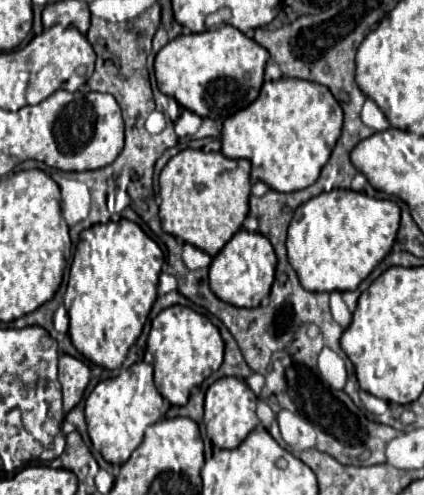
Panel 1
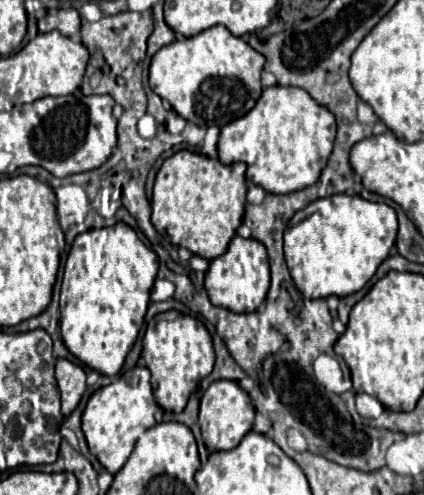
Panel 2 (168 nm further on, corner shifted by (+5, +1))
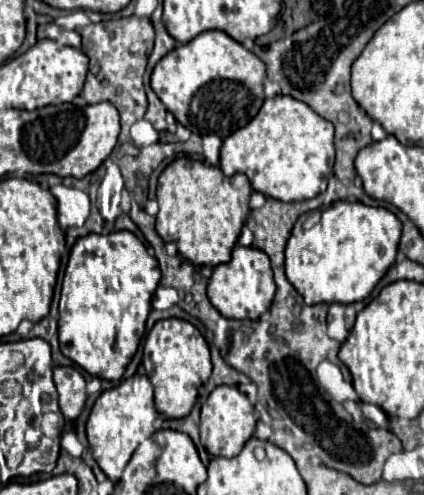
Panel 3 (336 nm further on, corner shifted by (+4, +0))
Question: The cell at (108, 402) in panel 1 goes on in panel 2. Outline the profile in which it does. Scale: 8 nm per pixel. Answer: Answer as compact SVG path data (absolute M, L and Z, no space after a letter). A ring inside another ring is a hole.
M136 366L134 380L126 380L120 376L112 384L100 388L98 392L90 396L86 410L82 414L82 430L84 430L90 452L100 460L100 464L110 474L116 474L126 464L138 436L144 430L142 422L146 422L146 430L156 424L156 418L154 418L156 412L158 412L158 404L154 402L154 396L152 396L148 368Z

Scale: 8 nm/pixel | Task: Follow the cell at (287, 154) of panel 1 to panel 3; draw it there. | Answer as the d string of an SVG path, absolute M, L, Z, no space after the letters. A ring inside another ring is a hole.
M289 95L265 99L257 117L223 141L221 171L227 177L245 173L255 191L279 201L313 199L323 191L335 161L333 131L333 123L313 113L303 101Z

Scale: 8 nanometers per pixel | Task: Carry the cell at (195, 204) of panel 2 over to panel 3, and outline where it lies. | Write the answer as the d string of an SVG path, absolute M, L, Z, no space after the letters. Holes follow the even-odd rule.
M189 157L171 161L157 183L157 223L163 241L173 241L179 253L193 265L215 267L227 263L249 215L251 183L243 173L225 177L219 167Z

